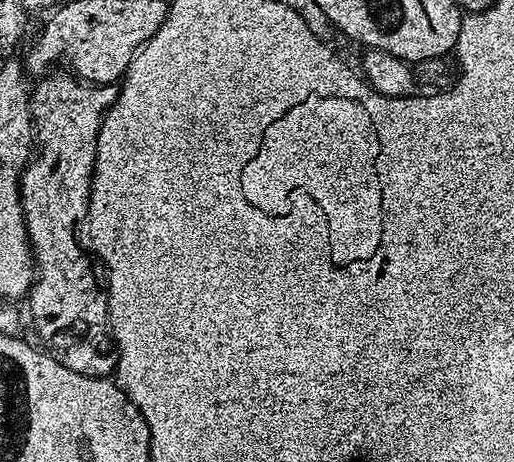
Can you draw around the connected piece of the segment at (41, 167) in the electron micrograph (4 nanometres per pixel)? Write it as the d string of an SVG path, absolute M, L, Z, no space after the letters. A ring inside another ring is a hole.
M56 73L45 74L37 82L41 83L37 87L35 84L30 91L34 143L38 150L20 178L20 200L38 272L38 278L26 296L26 311L30 316L31 326L36 326L37 333L49 343L47 346L51 354L62 365L66 365L66 369L74 369L74 373L83 375L108 377L116 370L117 356L116 340L108 325L108 297L101 280L100 283L96 280L96 271L92 268L93 256L86 250L82 239L80 244L80 239L76 236L76 226L79 223L81 226L82 221L88 217L98 133L104 115L116 100L117 88L112 85L89 85L71 73L52 74ZM75 331L81 331L88 338L88 343L68 343Z

